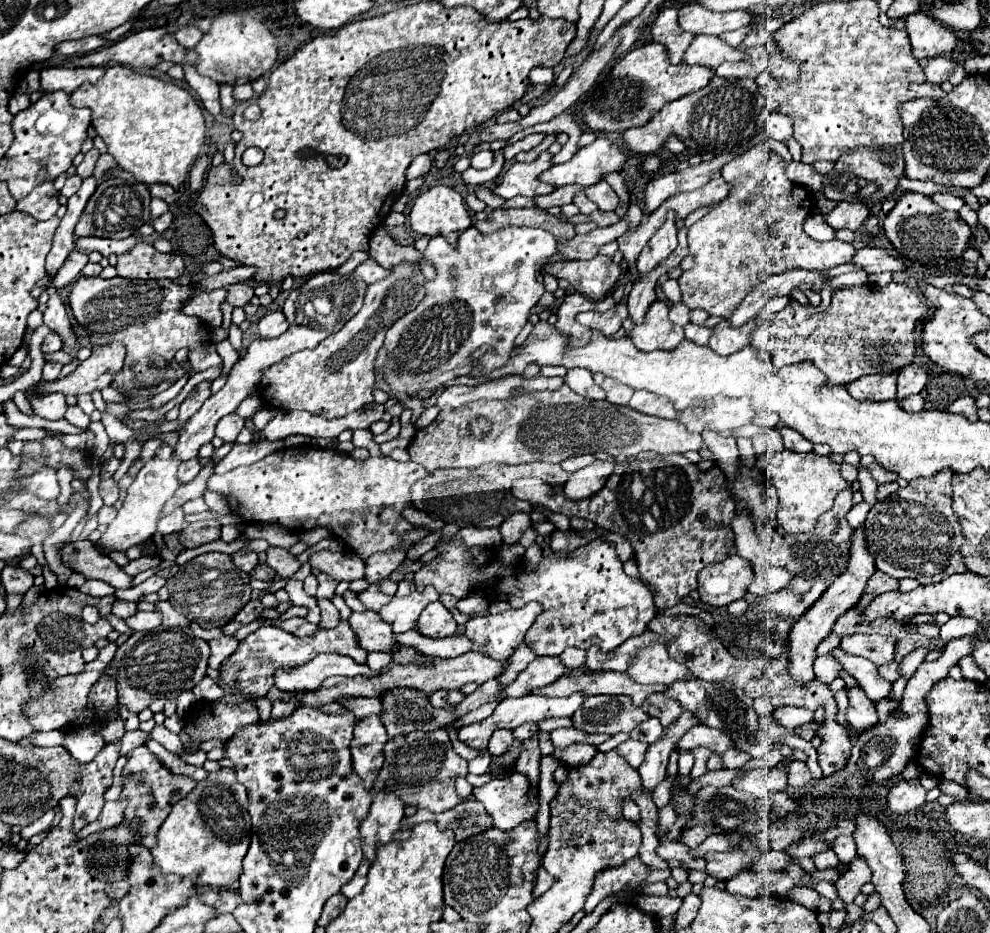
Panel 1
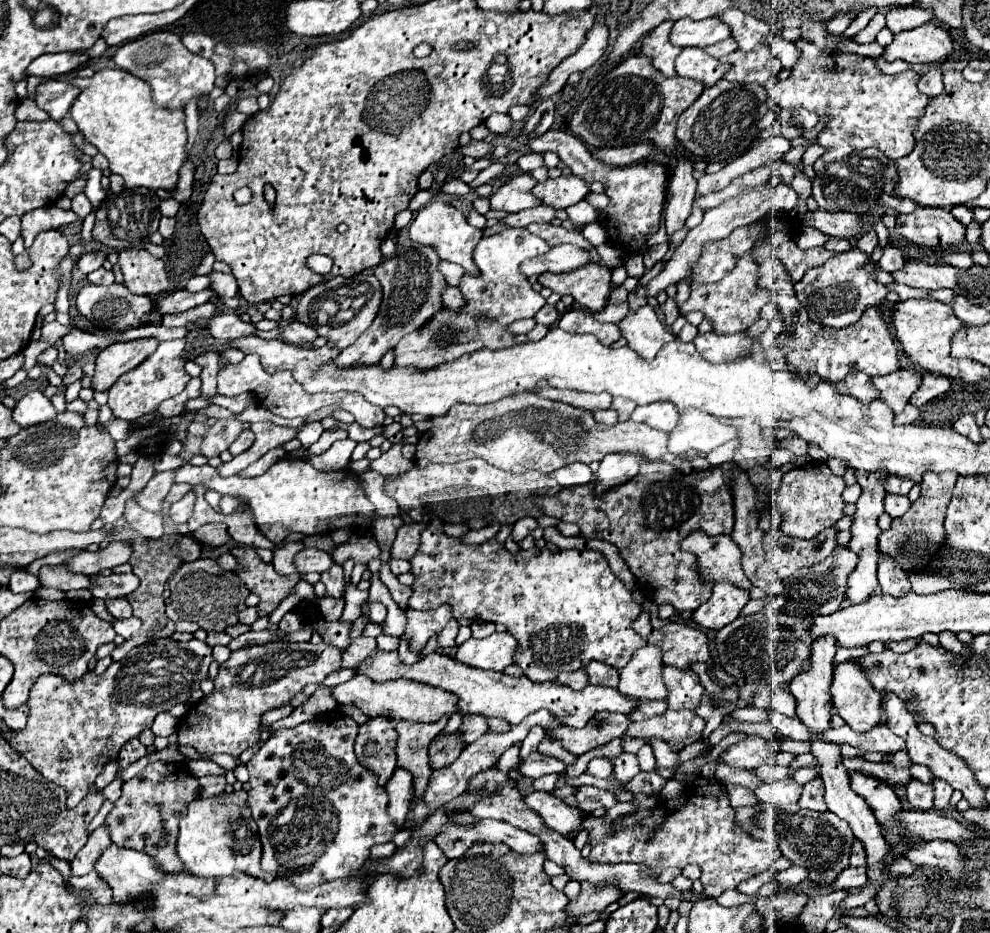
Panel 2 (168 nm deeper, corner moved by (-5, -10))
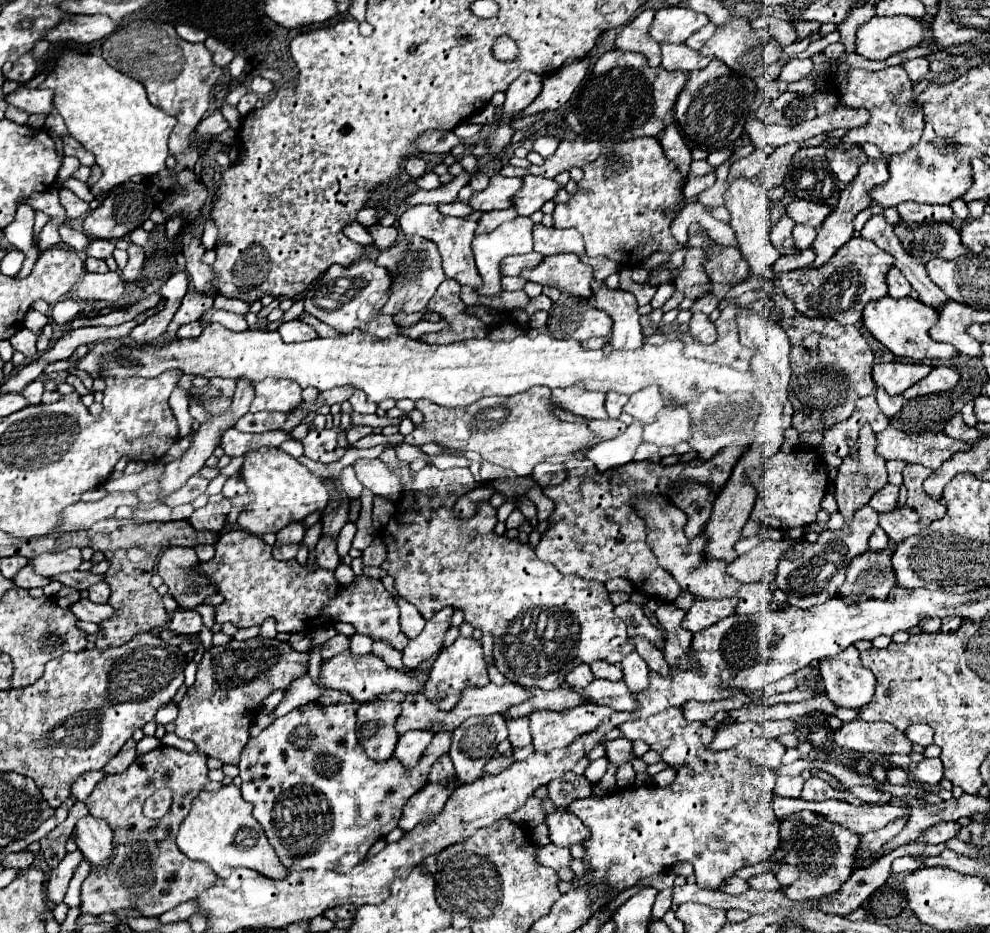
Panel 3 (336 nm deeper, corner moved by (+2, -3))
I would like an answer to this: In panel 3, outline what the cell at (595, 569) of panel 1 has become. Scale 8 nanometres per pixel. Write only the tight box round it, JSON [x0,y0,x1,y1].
[380,449,634,689]

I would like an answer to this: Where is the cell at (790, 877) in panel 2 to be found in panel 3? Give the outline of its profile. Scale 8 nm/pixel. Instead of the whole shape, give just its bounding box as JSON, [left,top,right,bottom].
[748,871,780,891]

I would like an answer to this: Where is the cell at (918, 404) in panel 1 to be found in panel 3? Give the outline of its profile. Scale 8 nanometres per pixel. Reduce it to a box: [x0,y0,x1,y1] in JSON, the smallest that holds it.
[876,387,904,417]

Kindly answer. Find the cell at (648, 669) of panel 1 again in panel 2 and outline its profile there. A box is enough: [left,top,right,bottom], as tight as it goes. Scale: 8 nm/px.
[619,646,667,700]

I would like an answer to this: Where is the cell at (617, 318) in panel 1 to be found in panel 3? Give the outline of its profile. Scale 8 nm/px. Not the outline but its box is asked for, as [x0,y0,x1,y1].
[548,297,612,341]

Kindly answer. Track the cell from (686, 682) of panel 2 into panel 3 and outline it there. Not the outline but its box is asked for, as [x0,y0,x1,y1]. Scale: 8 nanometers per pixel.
[630,637,670,677]

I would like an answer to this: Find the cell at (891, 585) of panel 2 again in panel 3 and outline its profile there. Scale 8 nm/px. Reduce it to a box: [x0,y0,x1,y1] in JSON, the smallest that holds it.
[868,527,888,551]

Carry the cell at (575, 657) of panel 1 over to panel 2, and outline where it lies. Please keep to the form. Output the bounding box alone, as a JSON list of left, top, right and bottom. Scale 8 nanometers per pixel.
[585,662,619,688]

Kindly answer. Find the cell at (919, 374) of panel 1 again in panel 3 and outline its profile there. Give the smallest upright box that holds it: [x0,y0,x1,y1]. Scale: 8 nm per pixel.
[902,367,960,399]

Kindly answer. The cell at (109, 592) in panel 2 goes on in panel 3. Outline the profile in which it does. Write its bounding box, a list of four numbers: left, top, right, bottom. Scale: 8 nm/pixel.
[54,571,104,591]

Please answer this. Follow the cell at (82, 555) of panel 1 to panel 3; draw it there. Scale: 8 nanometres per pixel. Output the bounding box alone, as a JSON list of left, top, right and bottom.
[14,563,52,589]

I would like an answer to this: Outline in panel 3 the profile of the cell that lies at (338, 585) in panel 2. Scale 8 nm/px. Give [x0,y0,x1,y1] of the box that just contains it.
[316,535,340,571]

